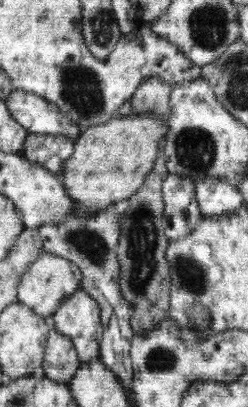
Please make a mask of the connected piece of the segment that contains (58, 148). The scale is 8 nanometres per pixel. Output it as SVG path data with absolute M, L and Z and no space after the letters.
M28 133L20 153L61 177L62 164L73 154L74 141L67 135Z

